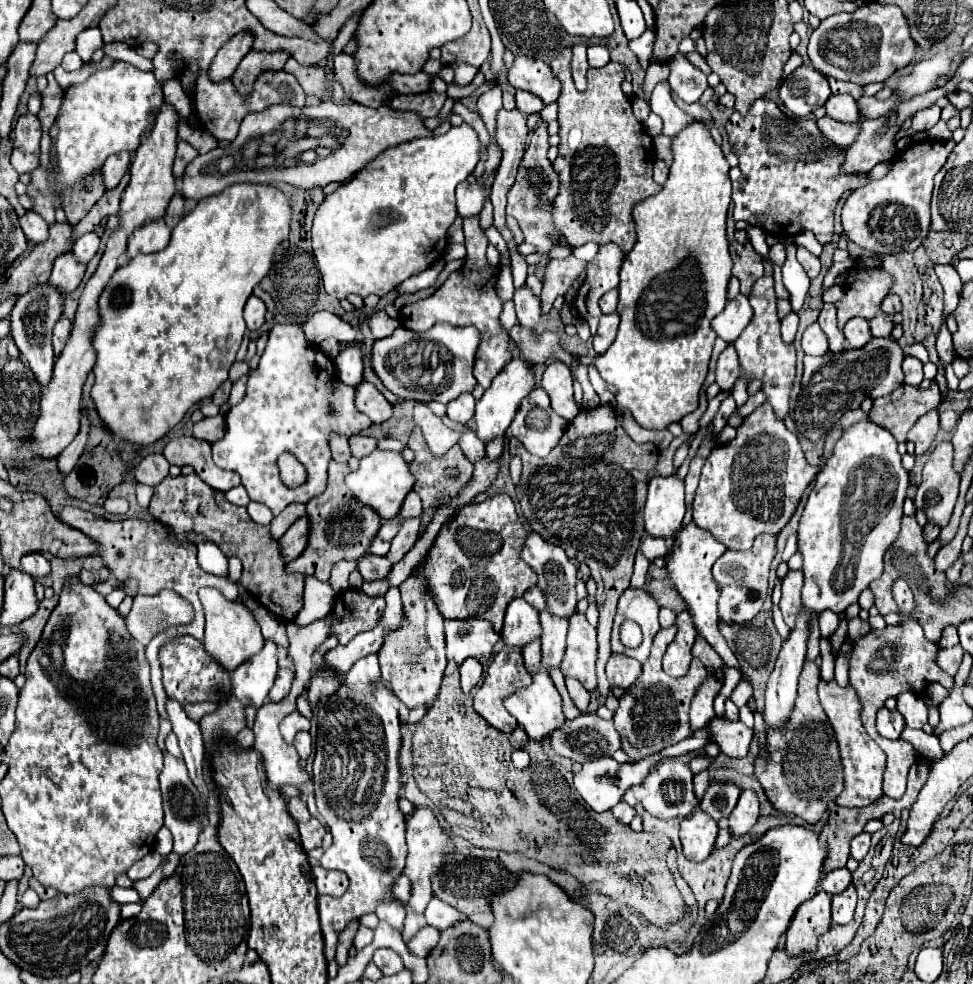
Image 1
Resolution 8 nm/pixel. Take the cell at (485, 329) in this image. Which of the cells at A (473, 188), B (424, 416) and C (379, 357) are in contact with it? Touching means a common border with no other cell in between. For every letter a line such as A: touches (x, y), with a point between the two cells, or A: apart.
A: touches (470, 217)
B: apart
C: touches (453, 326)

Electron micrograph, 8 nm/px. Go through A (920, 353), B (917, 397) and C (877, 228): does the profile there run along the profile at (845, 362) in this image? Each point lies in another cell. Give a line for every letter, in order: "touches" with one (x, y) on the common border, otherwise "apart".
A: touches (901, 349)
B: touches (890, 393)
C: apart

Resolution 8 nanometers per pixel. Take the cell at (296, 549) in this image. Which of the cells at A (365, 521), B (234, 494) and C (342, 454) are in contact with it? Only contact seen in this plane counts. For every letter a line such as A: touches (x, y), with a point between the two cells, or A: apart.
A: touches (306, 543)
B: apart
C: apart

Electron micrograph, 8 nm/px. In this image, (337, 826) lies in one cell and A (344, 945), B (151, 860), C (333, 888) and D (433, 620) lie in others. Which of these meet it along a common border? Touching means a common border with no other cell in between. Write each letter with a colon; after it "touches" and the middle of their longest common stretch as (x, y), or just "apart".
A: touches (338, 937)
B: apart
C: touches (342, 872)
D: touches (385, 682)

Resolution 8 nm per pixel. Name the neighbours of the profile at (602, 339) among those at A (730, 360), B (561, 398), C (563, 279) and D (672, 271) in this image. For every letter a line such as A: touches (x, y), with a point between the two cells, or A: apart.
A: apart
B: apart
C: apart
D: touches (616, 333)

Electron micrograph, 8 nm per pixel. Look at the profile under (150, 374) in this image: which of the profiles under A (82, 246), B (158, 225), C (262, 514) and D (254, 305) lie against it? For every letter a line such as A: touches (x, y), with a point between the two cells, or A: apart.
A: apart
B: touches (153, 252)
C: apart
D: touches (243, 313)

